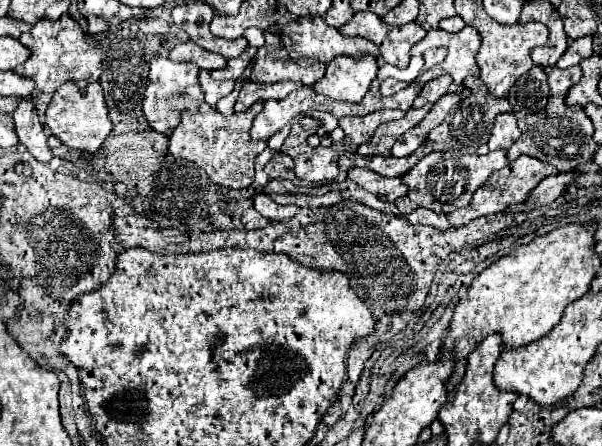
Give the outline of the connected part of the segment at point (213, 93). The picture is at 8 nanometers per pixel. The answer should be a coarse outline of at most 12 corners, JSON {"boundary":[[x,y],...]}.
{"boundary":[[200,69],[204,101],[216,103],[232,93],[234,81],[214,81]]}

